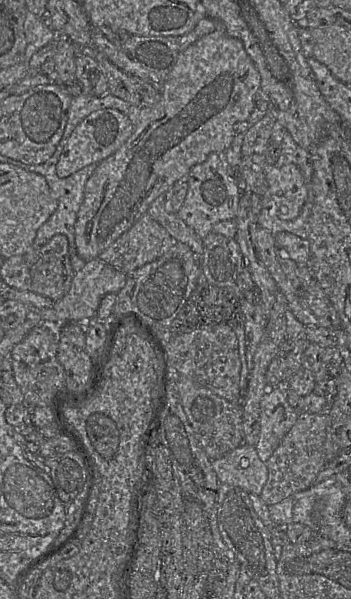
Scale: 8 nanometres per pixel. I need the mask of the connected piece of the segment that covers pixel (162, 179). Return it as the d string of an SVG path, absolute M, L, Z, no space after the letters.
M223 28L210 33L181 51L160 91L160 100L149 107L130 105L126 116L134 126L130 138L114 154L100 162L85 186L84 200L75 224L75 246L86 263L98 256L128 231L151 203L166 193L190 169L211 153L224 153L232 143L237 126L252 113L261 86L260 74L241 40L229 36Z

